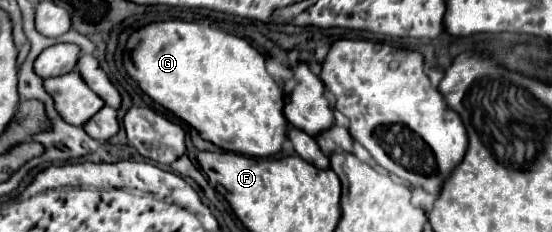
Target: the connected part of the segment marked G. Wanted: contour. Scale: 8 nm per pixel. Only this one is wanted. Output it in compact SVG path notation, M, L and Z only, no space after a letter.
M200 21L153 22L139 30L139 44L131 50L131 62L137 68L135 74L131 74L137 86L153 102L193 126L203 140L209 140L227 152L255 158L269 158L281 150L287 124L283 116L283 90L267 74L263 56L246 40Z

